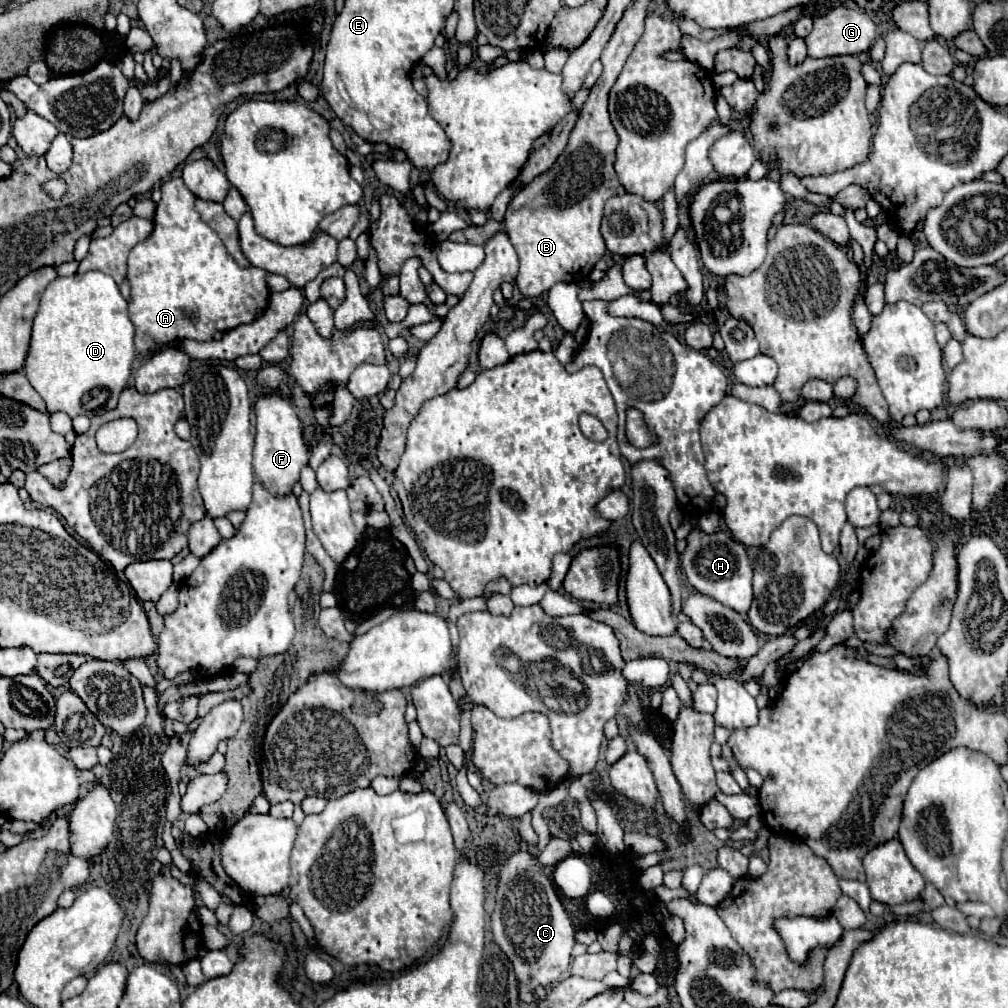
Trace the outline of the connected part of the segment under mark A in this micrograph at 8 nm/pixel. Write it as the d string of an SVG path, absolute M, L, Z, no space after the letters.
M170 178L162 184L162 200L156 204L152 234L136 244L128 256L130 280L130 318L136 326L136 352L142 356L152 344L166 344L168 340L198 340L210 342L214 332L228 332L240 324L252 324L268 306L270 288L266 282L268 270L256 266L238 266L228 254L220 236L200 218L194 208L194 194L186 188L182 178Z

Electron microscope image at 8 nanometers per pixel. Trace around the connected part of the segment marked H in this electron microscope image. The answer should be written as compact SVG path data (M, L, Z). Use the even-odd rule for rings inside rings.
M694 528L686 540L688 540L688 546L686 546L686 552L680 556L680 562L688 582L700 594L710 596L744 616L753 600L753 568L746 556L744 544L736 542L726 530L716 534L704 534L698 528Z

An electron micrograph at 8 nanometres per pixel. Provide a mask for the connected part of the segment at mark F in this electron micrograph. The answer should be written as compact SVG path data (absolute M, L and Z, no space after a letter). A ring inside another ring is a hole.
M260 396L256 400L256 444L254 444L254 476L256 480L274 496L288 496L292 494L294 484L300 480L300 472L304 466L308 466L312 448L308 446L304 434L302 434L302 422L298 414L294 412L290 400L282 396Z

